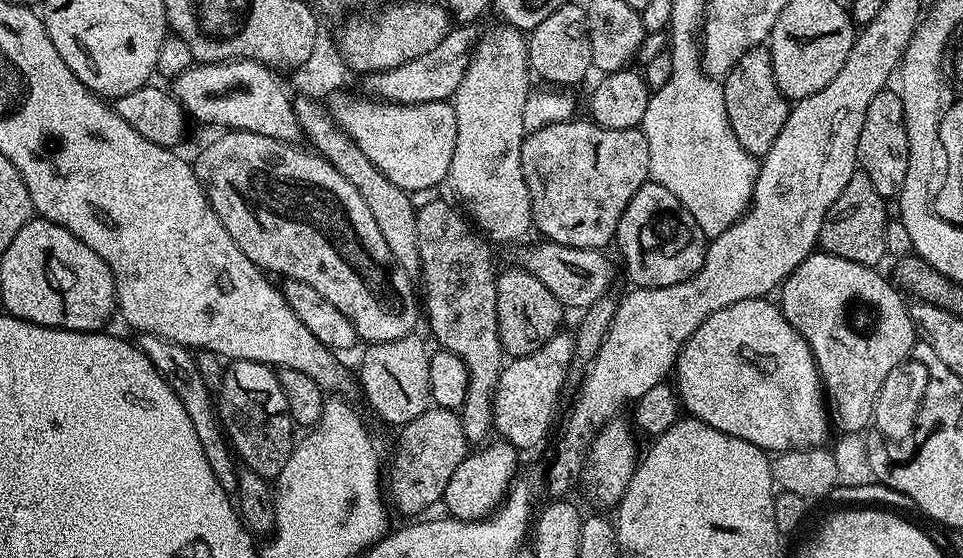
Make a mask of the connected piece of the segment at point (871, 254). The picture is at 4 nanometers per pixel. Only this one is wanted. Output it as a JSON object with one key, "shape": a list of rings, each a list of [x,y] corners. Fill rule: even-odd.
{"shape":[[[858,170],[850,178],[846,190],[838,194],[838,202],[830,206],[822,222],[819,247],[838,258],[864,264],[867,268],[876,268],[879,260],[886,256],[884,228],[889,219],[890,209],[885,204],[885,197],[880,196],[870,183],[870,178],[866,178],[866,174]]]}

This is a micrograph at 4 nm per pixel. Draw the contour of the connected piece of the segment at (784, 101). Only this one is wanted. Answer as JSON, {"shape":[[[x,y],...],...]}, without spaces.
{"shape":[[[764,46],[746,50],[746,54],[742,54],[742,58],[738,58],[736,65],[723,77],[722,83],[726,114],[730,118],[730,130],[734,130],[734,138],[738,138],[742,150],[746,150],[751,156],[763,158],[770,146],[774,146],[774,138],[778,138],[790,111],[790,101],[778,90],[778,82],[774,82],[771,51]]]}

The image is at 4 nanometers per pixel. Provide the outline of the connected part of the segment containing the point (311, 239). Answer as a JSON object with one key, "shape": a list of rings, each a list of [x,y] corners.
{"shape":[[[224,130],[219,135],[220,137],[213,144],[206,145],[197,154],[196,160],[194,159],[194,167],[196,176],[204,186],[204,195],[212,203],[212,209],[218,214],[222,226],[226,226],[226,234],[230,234],[230,238],[234,238],[238,250],[242,250],[242,254],[246,254],[246,258],[250,258],[250,262],[254,262],[258,267],[264,269],[265,273],[277,272],[280,278],[306,282],[306,286],[314,286],[314,290],[318,290],[318,294],[322,294],[322,298],[326,298],[326,302],[330,302],[330,306],[338,306],[338,310],[342,310],[342,314],[346,314],[346,318],[350,318],[356,335],[361,341],[368,344],[381,344],[413,335],[417,331],[416,319],[419,316],[421,319],[422,316],[417,289],[416,292],[412,289],[413,277],[405,272],[390,254],[390,246],[386,246],[386,238],[382,238],[382,234],[378,231],[378,226],[370,214],[370,206],[366,206],[362,194],[358,194],[358,190],[354,190],[354,186],[350,186],[350,182],[346,182],[346,178],[342,174],[338,174],[338,170],[334,170],[331,162],[315,151],[303,152],[302,149],[296,148],[295,143],[287,144],[278,138],[266,138],[266,134]]]}

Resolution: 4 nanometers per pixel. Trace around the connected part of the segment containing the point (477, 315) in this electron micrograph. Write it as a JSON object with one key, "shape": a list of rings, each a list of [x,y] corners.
{"shape":[[[443,198],[431,200],[428,204],[420,204],[416,213],[416,221],[418,222],[418,254],[420,255],[420,270],[418,273],[419,279],[424,279],[424,292],[422,288],[422,308],[426,313],[426,320],[428,316],[428,328],[432,331],[432,336],[437,340],[439,347],[446,352],[453,352],[458,354],[458,358],[462,358],[462,362],[466,362],[466,370],[468,371],[468,393],[466,394],[466,402],[458,410],[458,415],[464,433],[468,439],[469,445],[480,446],[491,437],[494,432],[492,424],[492,403],[494,402],[494,394],[498,386],[498,378],[500,377],[500,370],[506,363],[505,353],[500,346],[500,335],[498,334],[498,310],[496,309],[496,278],[498,275],[498,268],[492,265],[492,252],[489,241],[469,221],[466,219],[465,213],[461,211],[455,203],[447,204]]]}

